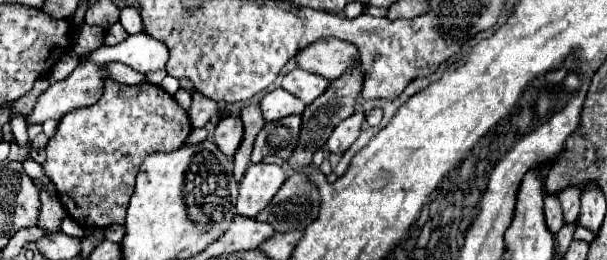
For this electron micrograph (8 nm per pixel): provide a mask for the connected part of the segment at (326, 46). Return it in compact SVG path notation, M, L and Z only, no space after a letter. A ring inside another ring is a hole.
M319 39L311 45L307 45L299 55L295 55L297 67L323 75L325 79L337 79L341 73L345 73L351 63L359 61L359 51L355 45L339 39Z

